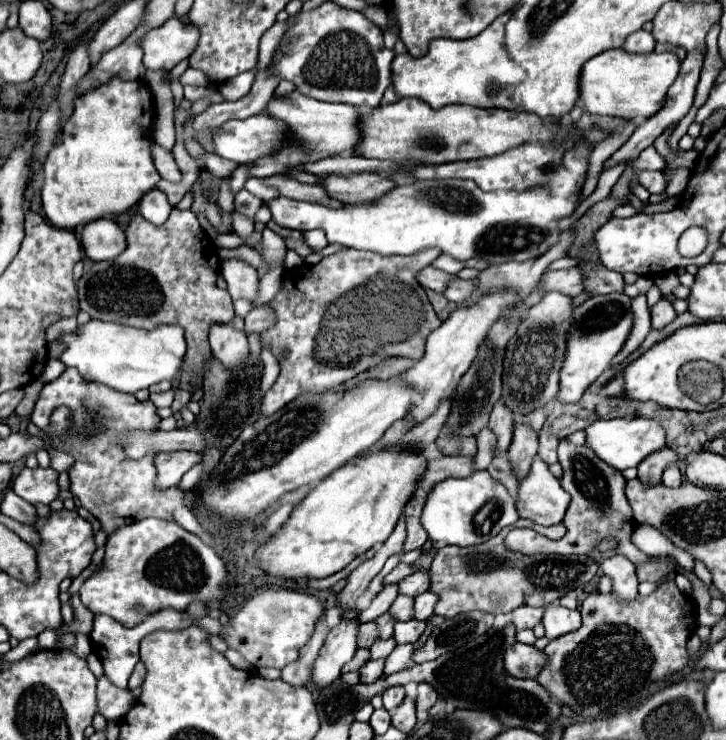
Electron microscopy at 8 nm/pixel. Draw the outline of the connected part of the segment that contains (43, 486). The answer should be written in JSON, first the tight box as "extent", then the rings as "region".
{"extent":[12,468,58,506],"region":[[[24,468],[12,482],[12,490],[30,502],[32,506],[36,504],[46,504],[54,502],[58,498],[58,472],[54,468]]]}

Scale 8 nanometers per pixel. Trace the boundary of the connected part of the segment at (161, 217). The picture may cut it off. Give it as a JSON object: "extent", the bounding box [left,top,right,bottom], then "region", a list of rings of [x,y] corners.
{"extent":[138,190,172,224],"region":[[[150,190],[148,194],[144,194],[144,198],[140,198],[138,202],[138,212],[152,224],[162,224],[168,220],[172,206],[166,198],[164,192],[160,190]]]}

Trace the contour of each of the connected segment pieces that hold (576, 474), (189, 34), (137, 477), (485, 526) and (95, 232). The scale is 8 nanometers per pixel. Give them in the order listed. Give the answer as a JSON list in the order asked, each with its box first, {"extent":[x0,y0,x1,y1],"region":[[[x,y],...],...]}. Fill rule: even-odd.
[{"extent":[504,438,654,564],"region":[[[566,438],[560,440],[558,444],[558,460],[564,468],[564,476],[560,484],[572,496],[564,518],[564,526],[568,528],[566,536],[560,540],[550,540],[528,528],[514,528],[504,540],[506,548],[520,554],[590,554],[590,558],[596,558],[598,562],[604,558],[610,558],[612,554],[624,554],[634,564],[654,560],[652,556],[646,556],[644,552],[640,552],[630,540],[630,534],[634,530],[634,518],[632,518],[628,498],[624,494],[626,480],[622,472],[608,466],[604,460],[600,460],[594,454],[594,450],[590,450],[588,446],[574,446]],[[604,538],[614,538],[618,546],[610,552],[596,552],[596,544]]]},{"extent":[142,18,200,70],"region":[[[170,18],[164,26],[150,30],[142,40],[144,66],[150,70],[172,70],[198,46],[200,30],[180,18]]]},{"extent":[30,368,196,534],"region":[[[66,368],[56,380],[44,386],[30,420],[38,428],[46,430],[50,424],[50,414],[62,404],[72,408],[72,428],[64,444],[54,444],[54,448],[70,452],[76,458],[74,466],[68,470],[72,482],[70,492],[78,496],[82,506],[100,520],[106,534],[148,516],[172,520],[172,512],[178,504],[194,504],[196,494],[192,490],[184,492],[178,486],[168,490],[154,488],[156,468],[152,454],[132,460],[116,444],[118,434],[124,430],[156,430],[160,418],[150,400],[138,402],[132,394],[120,394],[116,390],[108,390],[108,386],[100,386],[98,382],[86,382],[78,370]]]},{"extent":[422,470,520,546],"region":[[[486,470],[474,472],[466,478],[446,478],[444,482],[436,484],[428,494],[428,502],[422,512],[422,524],[430,540],[442,546],[474,546],[486,542],[502,528],[512,526],[518,518],[520,516],[508,490],[500,482],[496,482]]]},{"extent":[82,218,126,260],"region":[[[100,218],[90,222],[82,230],[82,246],[90,260],[114,260],[126,250],[124,230],[110,218]]]}]

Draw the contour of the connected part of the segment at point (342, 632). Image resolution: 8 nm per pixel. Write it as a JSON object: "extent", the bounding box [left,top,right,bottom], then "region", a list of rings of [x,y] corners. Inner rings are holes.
{"extent":[308,620,360,688],"region":[[[342,620],[336,628],[328,632],[326,642],[320,648],[320,654],[312,664],[312,674],[308,682],[314,688],[326,688],[340,678],[342,666],[350,662],[356,652],[358,626],[360,624],[356,620]]]}

